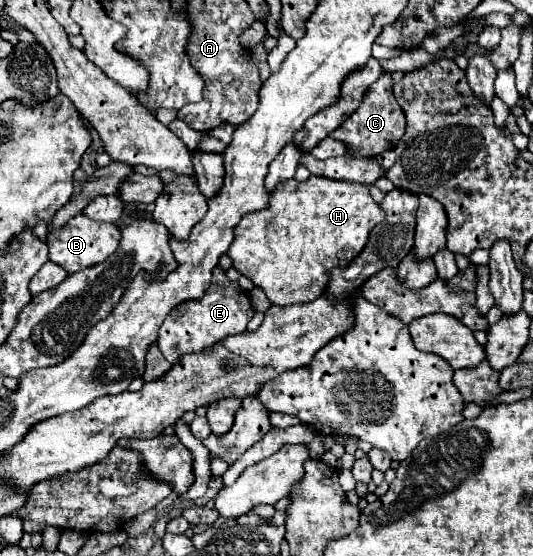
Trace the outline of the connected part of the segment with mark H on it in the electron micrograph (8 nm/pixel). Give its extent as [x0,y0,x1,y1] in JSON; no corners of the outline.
[229,175,385,305]

